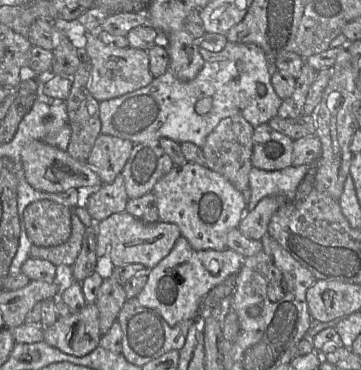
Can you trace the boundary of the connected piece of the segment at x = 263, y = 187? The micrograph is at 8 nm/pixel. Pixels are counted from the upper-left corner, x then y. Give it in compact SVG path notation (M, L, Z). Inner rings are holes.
M310 165L288 166L281 170L266 171L252 167L249 171L250 211L264 197L279 195L293 201L295 191L310 169Z

